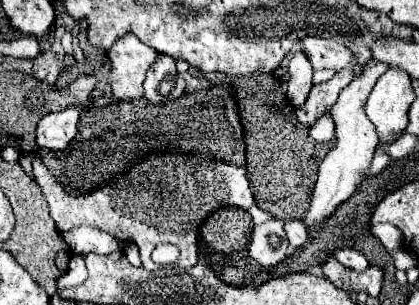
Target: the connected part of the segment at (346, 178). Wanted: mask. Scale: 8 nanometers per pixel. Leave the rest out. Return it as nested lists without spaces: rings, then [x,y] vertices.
[[[369,61],[365,65],[365,71],[357,79],[353,79],[339,93],[337,103],[331,107],[331,117],[335,121],[335,139],[337,139],[337,145],[325,155],[325,159],[319,165],[317,181],[315,181],[313,195],[311,195],[311,205],[309,205],[307,215],[303,219],[303,225],[307,229],[315,229],[321,223],[325,223],[325,219],[343,201],[347,201],[359,189],[361,181],[367,177],[367,171],[371,167],[371,161],[373,161],[375,147],[377,147],[379,139],[377,139],[377,131],[375,131],[373,123],[365,115],[365,103],[367,103],[367,97],[369,97],[373,85],[381,77],[381,73],[387,71],[387,67],[389,67],[387,63],[373,63],[373,61]]]

